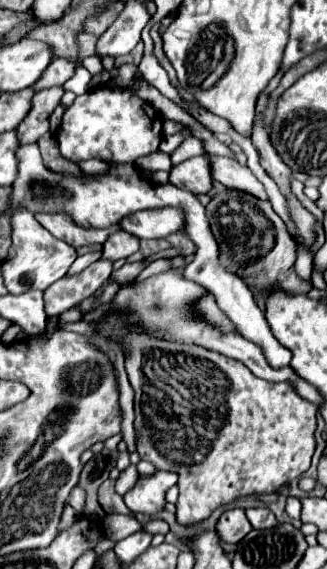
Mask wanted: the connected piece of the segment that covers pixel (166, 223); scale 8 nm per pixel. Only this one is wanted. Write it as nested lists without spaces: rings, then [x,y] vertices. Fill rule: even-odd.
[[[159,208],[159,210],[143,210],[137,214],[129,214],[119,222],[121,230],[141,238],[141,236],[169,236],[183,228],[183,212],[177,208]]]

